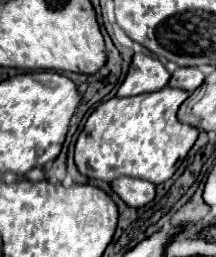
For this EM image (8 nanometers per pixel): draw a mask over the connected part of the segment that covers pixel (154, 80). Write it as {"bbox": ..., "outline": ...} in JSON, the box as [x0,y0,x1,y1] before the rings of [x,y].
{"bbox":[118,54,170,96],"outline":[[[134,54],[128,76],[118,88],[118,96],[138,96],[144,92],[162,90],[168,84],[170,72],[150,54]]]}

